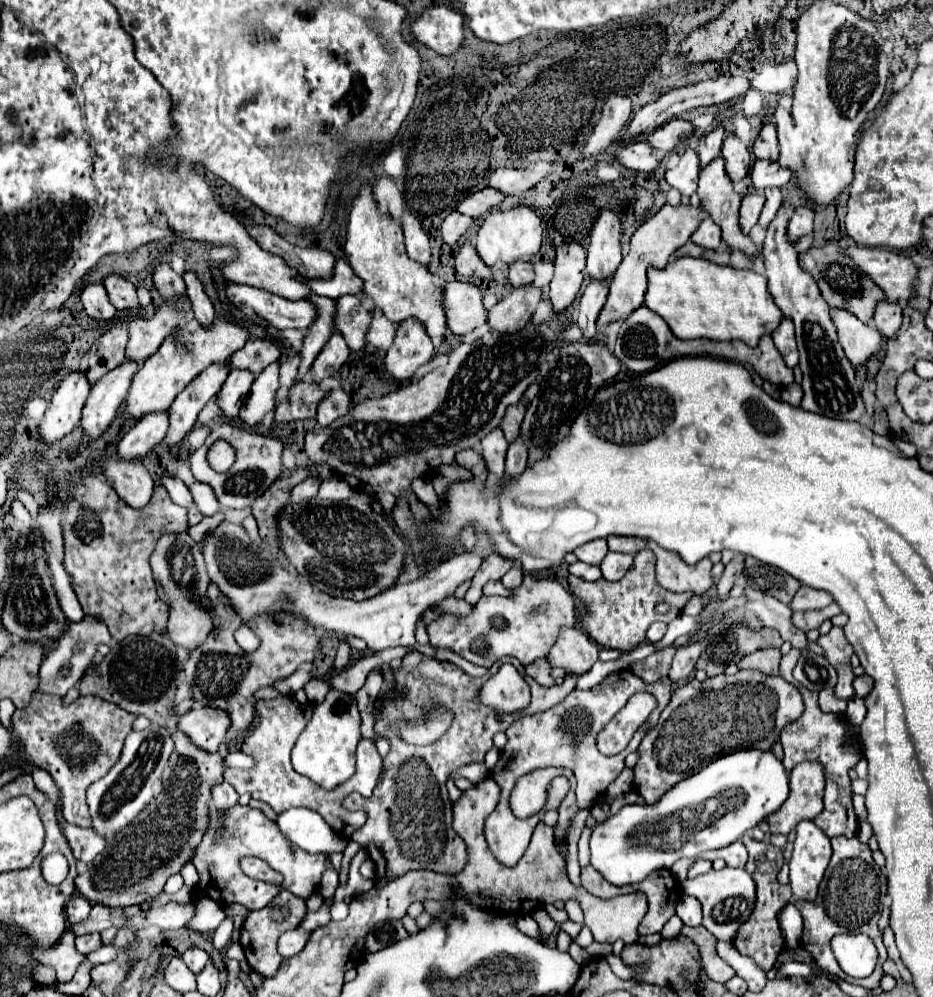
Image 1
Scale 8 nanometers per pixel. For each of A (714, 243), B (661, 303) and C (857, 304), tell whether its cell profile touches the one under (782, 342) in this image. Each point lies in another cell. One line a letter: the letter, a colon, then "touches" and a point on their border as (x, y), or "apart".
A: apart
B: touches (777, 326)
C: apart

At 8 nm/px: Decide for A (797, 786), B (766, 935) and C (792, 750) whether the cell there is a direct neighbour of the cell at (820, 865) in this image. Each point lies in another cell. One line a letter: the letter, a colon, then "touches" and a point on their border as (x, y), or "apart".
A: touches (803, 820)
B: touches (791, 892)
C: touches (821, 828)

